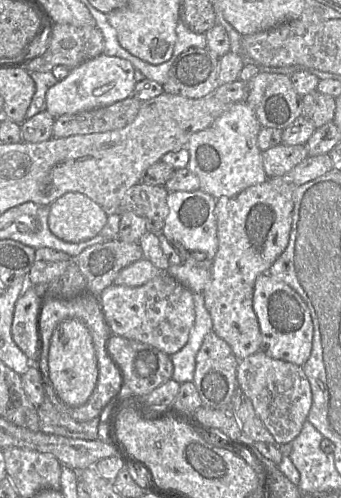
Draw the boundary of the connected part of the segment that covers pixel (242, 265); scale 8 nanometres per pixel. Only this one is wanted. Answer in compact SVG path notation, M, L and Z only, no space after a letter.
M282 177L268 178L234 197L222 196L216 200L218 249L211 264L209 284L202 293L205 307L213 322L213 332L230 346L239 361L257 353L261 348L260 327L253 310L254 283L259 275L268 273L289 243L296 188L297 186Z

